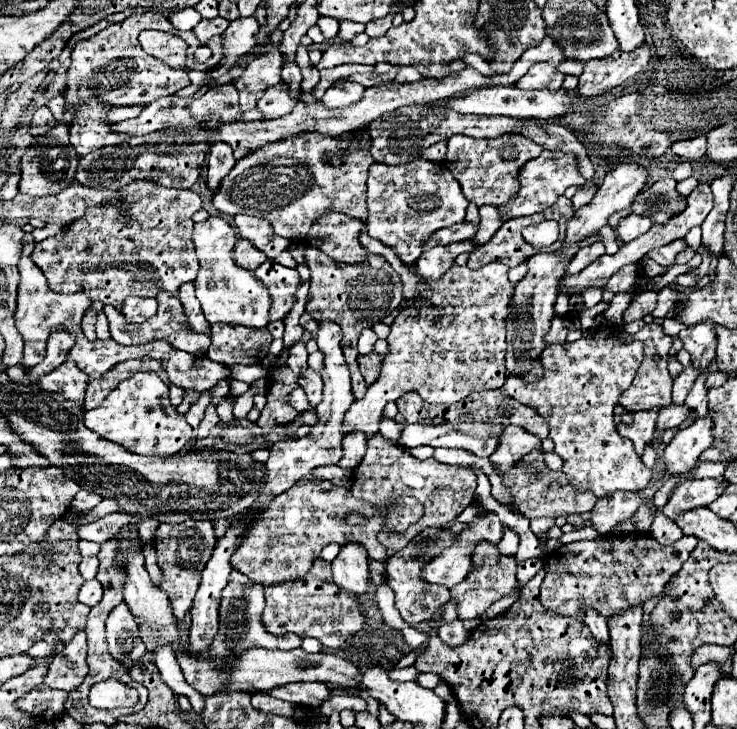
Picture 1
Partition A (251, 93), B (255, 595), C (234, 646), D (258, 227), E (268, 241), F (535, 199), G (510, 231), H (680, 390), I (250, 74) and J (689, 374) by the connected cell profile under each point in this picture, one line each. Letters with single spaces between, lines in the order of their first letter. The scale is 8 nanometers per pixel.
A I
B C
D E
F
G
H J

